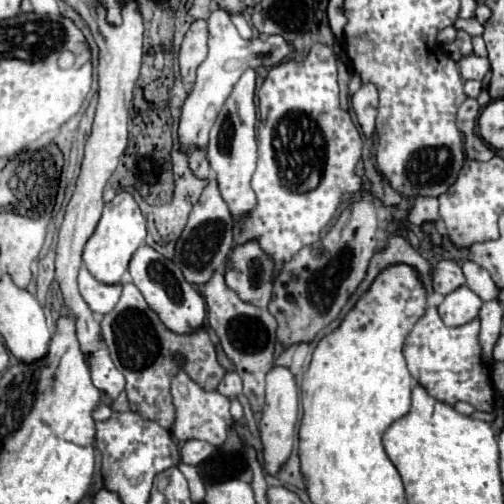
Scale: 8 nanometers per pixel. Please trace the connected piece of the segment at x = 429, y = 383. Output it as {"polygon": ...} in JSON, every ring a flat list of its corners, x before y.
{"polygon":[[429,307,427,313,415,323,413,331,409,333,409,337,405,339,403,345,403,355,407,359,407,367,409,373,413,375,413,379,437,401,447,403,447,405,455,405,457,401,465,401,469,405,473,405,475,409,483,409,487,413,495,411,495,385,491,381,491,369,483,363,481,359,481,345,479,345,479,321,471,321,467,325,461,327,447,327,437,309]]}

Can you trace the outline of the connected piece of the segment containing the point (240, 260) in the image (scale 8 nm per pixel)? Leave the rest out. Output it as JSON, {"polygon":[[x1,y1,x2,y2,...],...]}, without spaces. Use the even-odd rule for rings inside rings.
{"polygon":[[255,239,233,245,229,255,229,271,225,271,225,283,245,303,259,309,267,309,273,295,273,273,275,261,265,253]]}

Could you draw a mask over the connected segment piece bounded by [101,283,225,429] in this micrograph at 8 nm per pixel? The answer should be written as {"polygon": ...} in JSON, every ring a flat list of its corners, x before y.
{"polygon":[[133,283,123,287,119,303,103,317,101,333,115,367,127,379,125,391,131,411,139,413,147,421,159,423,161,427,171,429,175,421,175,405,171,399,171,381,179,373,179,365,173,361,175,353,183,353,187,357,183,371,205,391,215,391,225,375,225,369,217,363,215,347,207,335,207,329,201,327,189,335,169,331]]}

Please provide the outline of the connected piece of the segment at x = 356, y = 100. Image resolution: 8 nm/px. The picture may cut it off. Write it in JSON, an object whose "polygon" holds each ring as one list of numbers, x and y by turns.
{"polygon":[[365,83,351,99,351,109,355,111,357,123,365,137,373,137,375,133,375,117,377,117,377,91,375,85]]}

